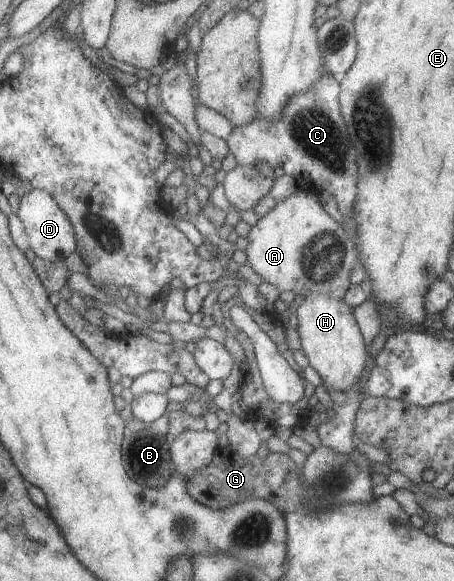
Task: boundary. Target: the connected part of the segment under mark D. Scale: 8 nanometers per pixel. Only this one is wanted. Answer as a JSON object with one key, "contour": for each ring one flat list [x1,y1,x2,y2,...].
{"contour":[[33,188,26,192,17,215,25,227,29,247,37,256,52,262,63,262,73,251,78,251,79,244,72,218,47,190]]}

